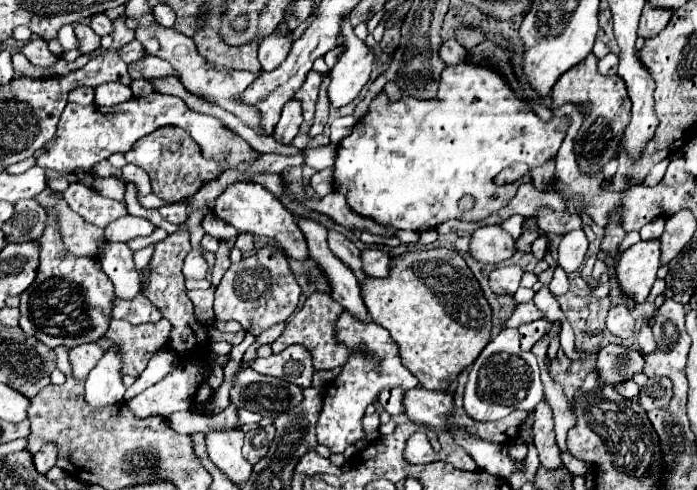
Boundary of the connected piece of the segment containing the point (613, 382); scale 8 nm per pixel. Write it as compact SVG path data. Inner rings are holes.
M606 345L598 353L598 361L596 361L598 379L610 387L616 387L632 379L642 369L644 369L644 355L630 347Z

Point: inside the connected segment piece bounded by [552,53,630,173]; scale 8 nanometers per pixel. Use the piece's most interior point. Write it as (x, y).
(604, 96)

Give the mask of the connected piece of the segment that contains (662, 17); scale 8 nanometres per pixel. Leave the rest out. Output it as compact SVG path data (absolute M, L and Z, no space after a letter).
M644 7L642 11L642 17L640 17L640 27L638 27L638 35L648 39L648 37L654 37L658 35L670 21L674 11L664 11L660 7Z

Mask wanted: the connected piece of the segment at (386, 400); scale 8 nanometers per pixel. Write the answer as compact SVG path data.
M400 388L383 389L378 401L390 415L404 413L404 391L400 391Z

